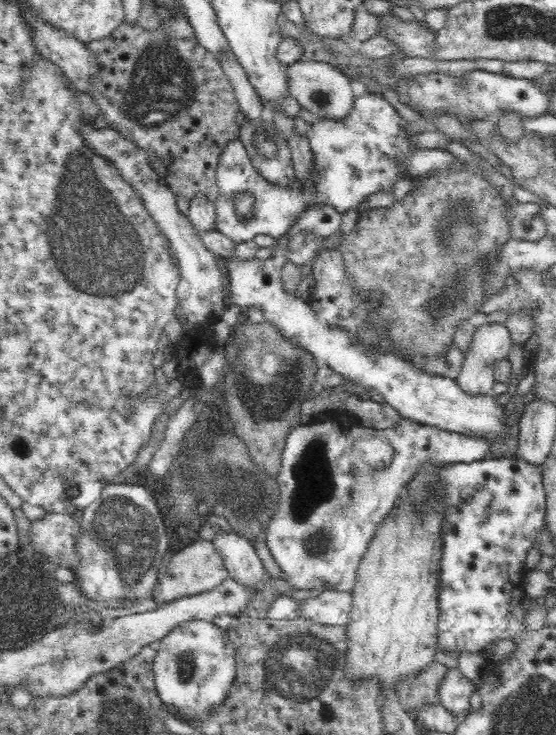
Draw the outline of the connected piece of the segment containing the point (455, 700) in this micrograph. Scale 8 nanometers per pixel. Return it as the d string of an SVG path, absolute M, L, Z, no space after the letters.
M457 666L447 667L442 680L438 683L436 696L438 703L456 715L471 711L470 697L477 690L472 678L468 678Z

